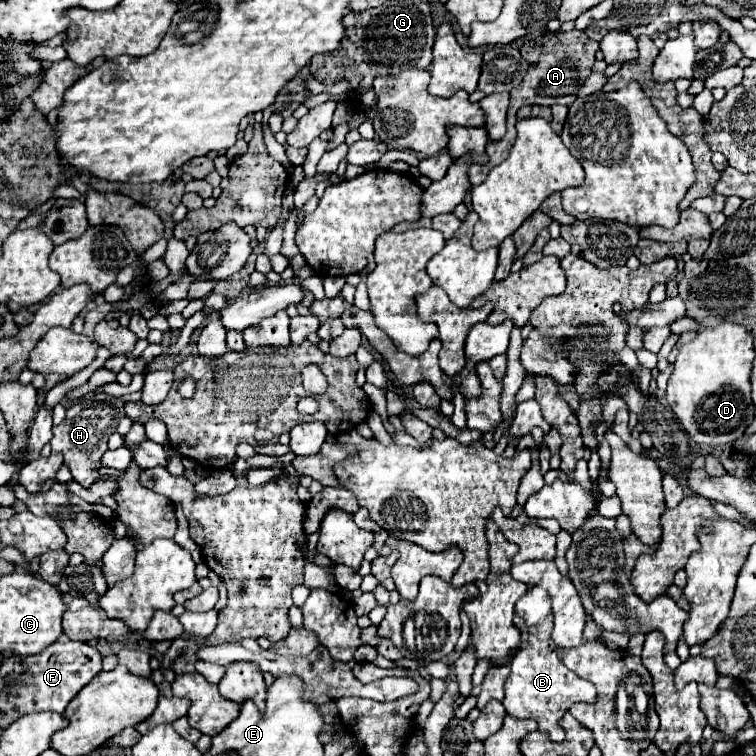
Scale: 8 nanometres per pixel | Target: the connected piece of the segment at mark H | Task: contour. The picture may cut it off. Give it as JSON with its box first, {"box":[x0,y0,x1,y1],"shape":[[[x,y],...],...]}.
{"box":[50,393,140,487],"shape":[[[138,393],[126,395],[126,397],[104,397],[92,395],[92,401],[78,401],[72,407],[68,407],[66,419],[54,427],[54,437],[50,441],[52,453],[62,453],[64,455],[64,465],[70,469],[72,479],[80,483],[82,487],[90,487],[98,479],[98,469],[102,467],[100,459],[106,451],[106,441],[108,437],[116,431],[118,421],[124,417],[124,405],[128,401],[140,401]]]}

